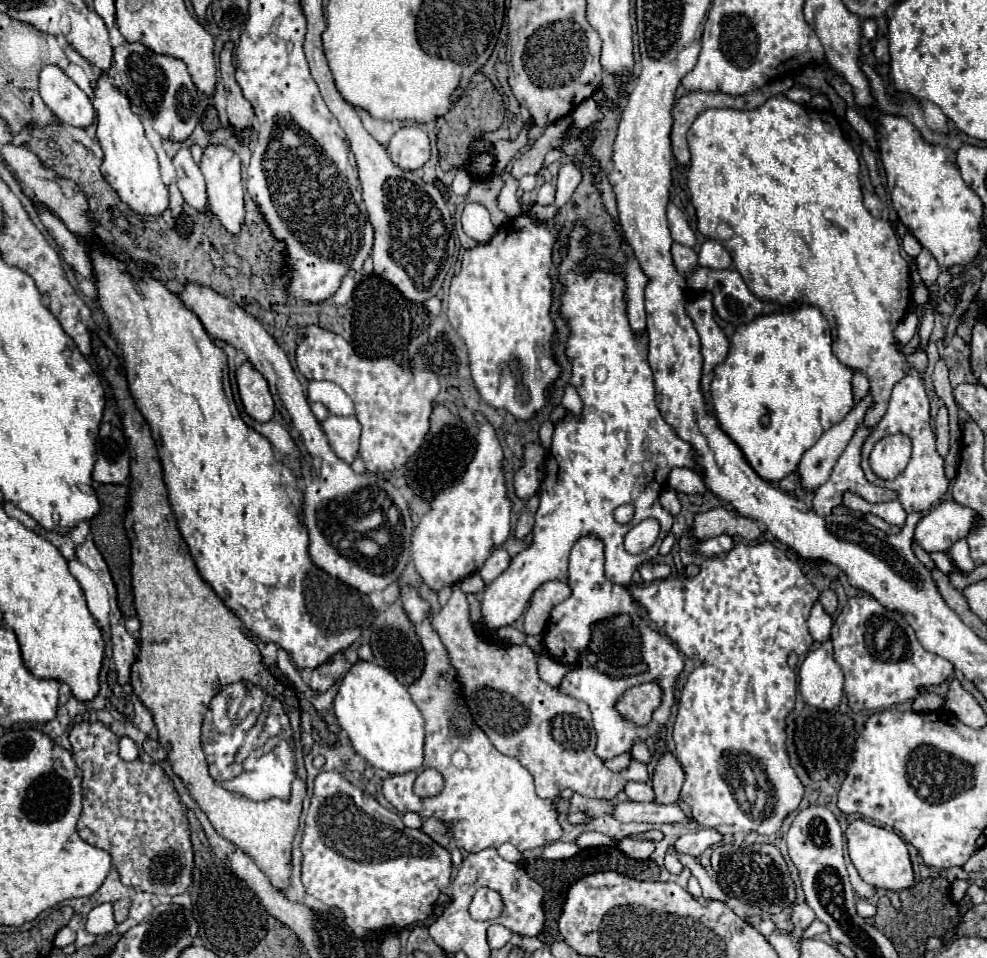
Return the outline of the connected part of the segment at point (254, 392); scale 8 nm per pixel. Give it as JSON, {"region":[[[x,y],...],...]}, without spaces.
{"region":[[[246,362],[236,370],[236,382],[246,414],[256,422],[270,422],[274,414],[274,400],[264,376],[254,370],[250,362]]]}

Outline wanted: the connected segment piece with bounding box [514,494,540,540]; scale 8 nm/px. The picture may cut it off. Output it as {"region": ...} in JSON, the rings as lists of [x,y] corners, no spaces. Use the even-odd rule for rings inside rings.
{"region":[[[534,494],[534,496],[528,500],[526,508],[522,510],[522,514],[520,514],[518,522],[516,522],[516,530],[514,530],[514,536],[516,536],[518,540],[522,540],[526,534],[532,532],[532,528],[534,528],[534,516],[536,516],[538,504],[540,504],[540,498],[538,498],[538,494]]]}

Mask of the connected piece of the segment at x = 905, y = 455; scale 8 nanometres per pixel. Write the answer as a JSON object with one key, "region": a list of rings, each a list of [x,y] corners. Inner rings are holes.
{"region":[[[902,434],[878,440],[870,452],[870,468],[874,474],[882,480],[894,480],[900,476],[910,460],[910,452],[902,450],[906,450],[906,446],[902,446]]]}

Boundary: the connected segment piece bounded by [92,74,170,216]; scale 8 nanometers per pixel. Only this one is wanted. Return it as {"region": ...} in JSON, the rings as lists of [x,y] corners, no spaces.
{"region":[[[100,74],[96,86],[94,86],[94,110],[98,116],[98,132],[96,138],[104,150],[104,162],[100,166],[100,172],[104,180],[116,190],[120,200],[130,206],[132,212],[142,216],[162,216],[164,210],[168,210],[168,188],[162,184],[160,168],[156,152],[146,138],[144,126],[136,114],[132,114],[128,106],[126,94],[122,94],[118,88],[114,88],[106,74]]]}

